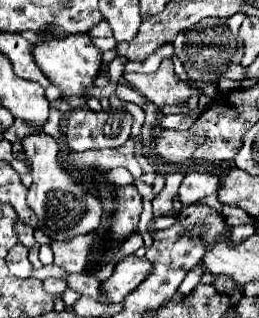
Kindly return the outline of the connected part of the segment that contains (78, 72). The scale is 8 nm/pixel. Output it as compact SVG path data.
M42 35L44 39L34 45L36 65L48 77L52 85L56 85L70 109L82 109L86 105L86 89L94 85L102 65L102 53L94 47L88 35L68 35L68 39L52 39L52 35Z

